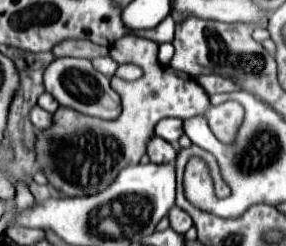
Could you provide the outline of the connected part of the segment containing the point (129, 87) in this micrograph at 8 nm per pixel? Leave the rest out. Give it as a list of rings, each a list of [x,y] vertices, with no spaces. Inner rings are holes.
[[[128,34],[116,42],[116,46],[110,50],[110,56],[118,64],[130,62],[144,70],[142,78],[134,82],[116,76],[112,78],[114,90],[122,98],[122,114],[116,120],[102,120],[60,106],[54,112],[52,126],[38,132],[36,136],[36,166],[44,172],[44,176],[56,190],[70,196],[94,194],[98,190],[104,190],[122,168],[140,162],[140,158],[146,154],[148,142],[154,136],[156,124],[168,116],[182,120],[204,116],[210,124],[210,130],[220,142],[234,140],[234,134],[242,122],[242,106],[238,102],[224,102],[220,106],[212,106],[206,90],[194,78],[158,62],[156,42]]]

